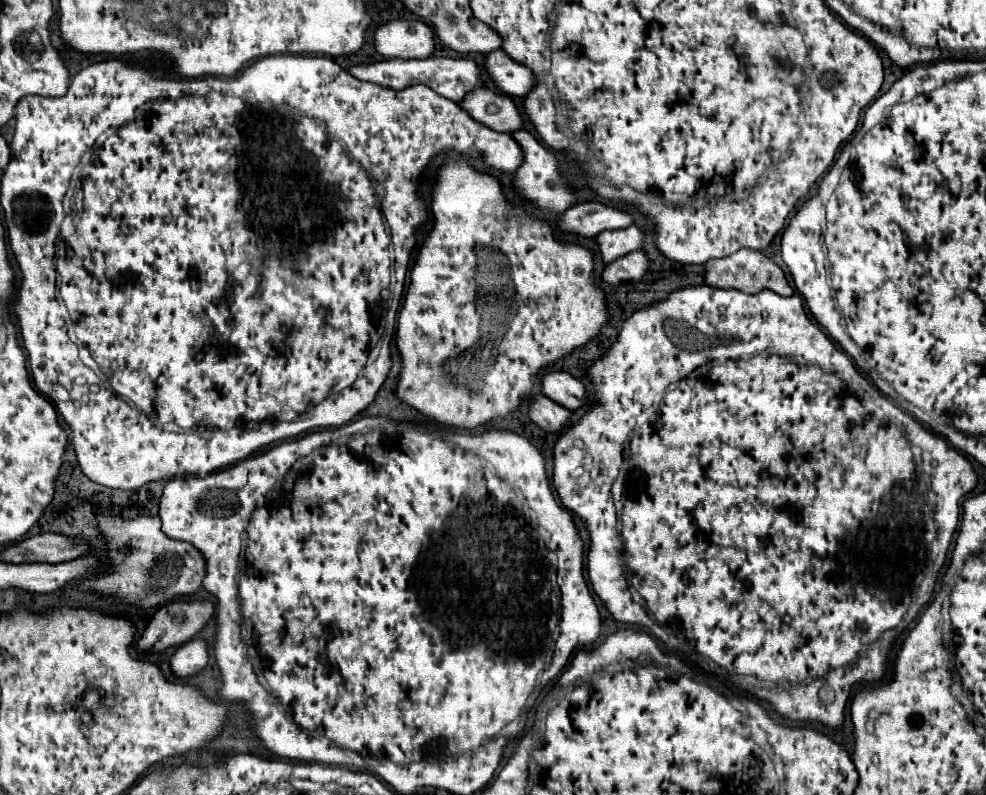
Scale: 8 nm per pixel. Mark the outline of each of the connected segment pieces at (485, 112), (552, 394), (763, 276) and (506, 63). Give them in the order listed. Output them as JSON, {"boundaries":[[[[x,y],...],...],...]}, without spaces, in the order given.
{"boundaries":[[[[478,88],[466,96],[460,106],[468,108],[474,120],[480,120],[492,130],[498,132],[516,132],[524,126],[524,120],[514,104],[514,100],[502,92],[490,88]]],[[[550,372],[542,378],[542,392],[550,400],[568,410],[578,410],[586,404],[586,388],[582,380],[568,372]]],[[[742,250],[726,258],[710,260],[706,264],[706,284],[708,286],[718,286],[718,288],[734,288],[744,294],[758,294],[762,290],[772,290],[780,296],[792,296],[794,288],[788,284],[786,274],[778,264],[774,264],[770,258],[766,258],[762,252],[754,250]]],[[[496,50],[486,56],[486,70],[500,90],[510,96],[526,96],[536,88],[534,72],[528,66],[510,60],[504,50]]]]}

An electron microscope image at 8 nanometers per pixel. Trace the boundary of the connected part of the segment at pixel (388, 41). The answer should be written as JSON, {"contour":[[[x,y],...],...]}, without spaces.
{"contour":[[[390,20],[376,28],[374,46],[378,54],[386,58],[422,58],[420,54],[434,54],[436,34],[434,28],[424,24],[422,20]]]}

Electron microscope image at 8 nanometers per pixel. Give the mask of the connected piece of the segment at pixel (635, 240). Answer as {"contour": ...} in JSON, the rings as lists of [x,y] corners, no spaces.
{"contour":[[[628,226],[624,230],[608,230],[608,232],[602,232],[598,234],[598,246],[600,246],[600,254],[602,254],[602,260],[608,264],[620,256],[626,256],[630,252],[636,252],[644,246],[644,238],[646,234],[636,226]]]}

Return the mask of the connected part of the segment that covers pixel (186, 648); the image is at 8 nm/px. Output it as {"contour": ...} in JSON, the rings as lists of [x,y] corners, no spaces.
{"contour":[[[194,638],[188,640],[186,644],[182,644],[172,660],[170,660],[170,668],[176,676],[180,678],[188,678],[196,672],[200,672],[210,660],[210,652],[208,652],[208,642],[204,638]]]}

